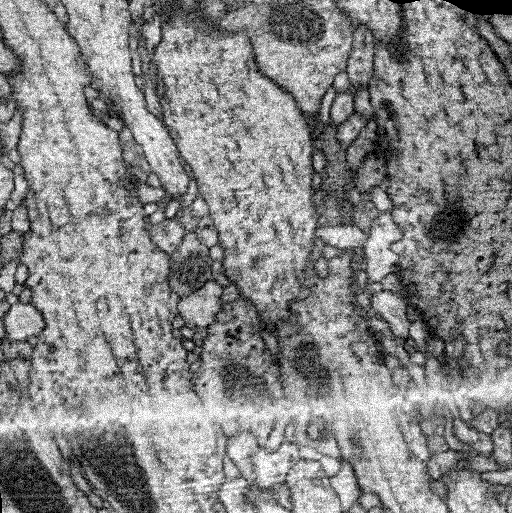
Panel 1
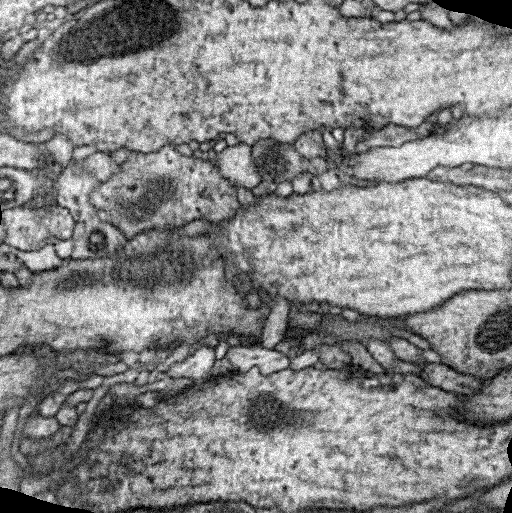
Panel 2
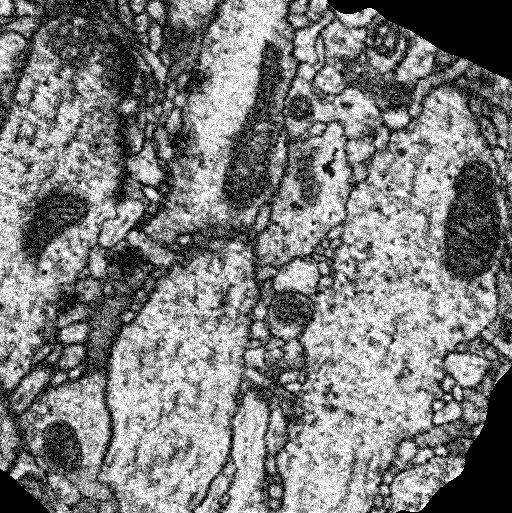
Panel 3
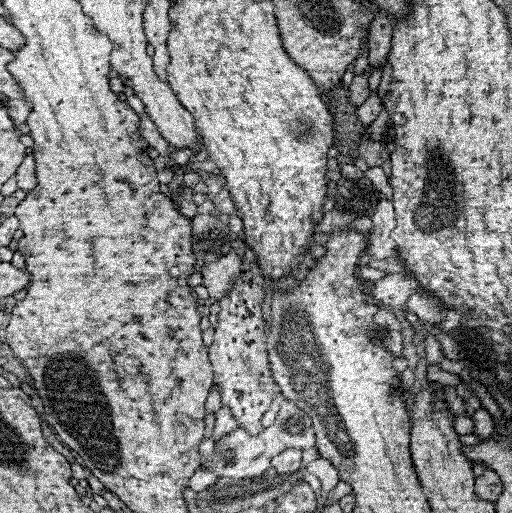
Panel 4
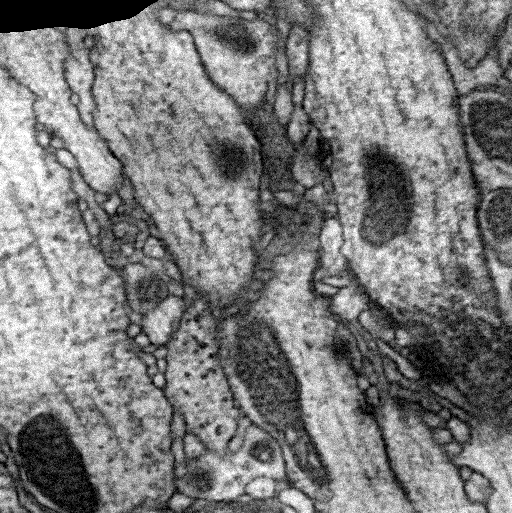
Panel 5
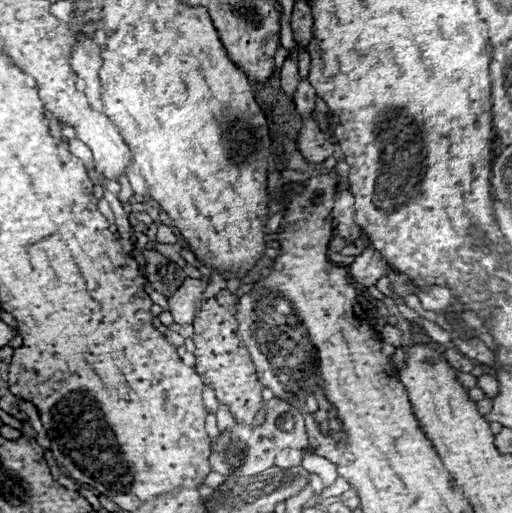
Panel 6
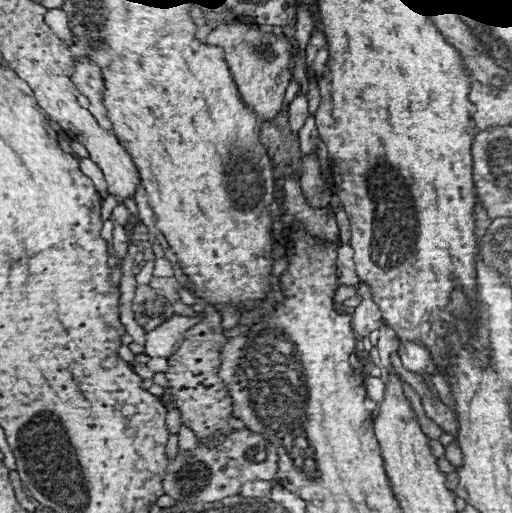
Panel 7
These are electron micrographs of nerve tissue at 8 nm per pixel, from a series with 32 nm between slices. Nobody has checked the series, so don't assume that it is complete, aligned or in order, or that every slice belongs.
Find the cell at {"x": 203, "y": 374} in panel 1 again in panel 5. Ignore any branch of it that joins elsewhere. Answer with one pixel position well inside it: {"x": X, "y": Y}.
{"x": 196, "y": 384}

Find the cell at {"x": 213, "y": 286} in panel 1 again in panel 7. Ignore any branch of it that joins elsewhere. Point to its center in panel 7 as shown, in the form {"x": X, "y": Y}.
{"x": 163, "y": 342}

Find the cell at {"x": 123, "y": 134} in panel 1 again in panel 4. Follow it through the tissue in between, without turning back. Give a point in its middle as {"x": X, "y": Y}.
{"x": 149, "y": 130}

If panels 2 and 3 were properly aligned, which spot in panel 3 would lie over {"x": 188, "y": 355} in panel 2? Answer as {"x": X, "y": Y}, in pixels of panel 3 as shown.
{"x": 161, "y": 161}

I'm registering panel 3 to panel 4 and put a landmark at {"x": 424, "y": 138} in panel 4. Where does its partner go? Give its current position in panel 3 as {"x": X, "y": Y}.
{"x": 34, "y": 281}

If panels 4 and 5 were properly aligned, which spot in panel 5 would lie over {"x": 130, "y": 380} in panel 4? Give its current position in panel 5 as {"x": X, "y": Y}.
{"x": 95, "y": 430}

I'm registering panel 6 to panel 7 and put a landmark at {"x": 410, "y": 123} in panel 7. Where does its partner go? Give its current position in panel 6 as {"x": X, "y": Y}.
{"x": 419, "y": 55}

